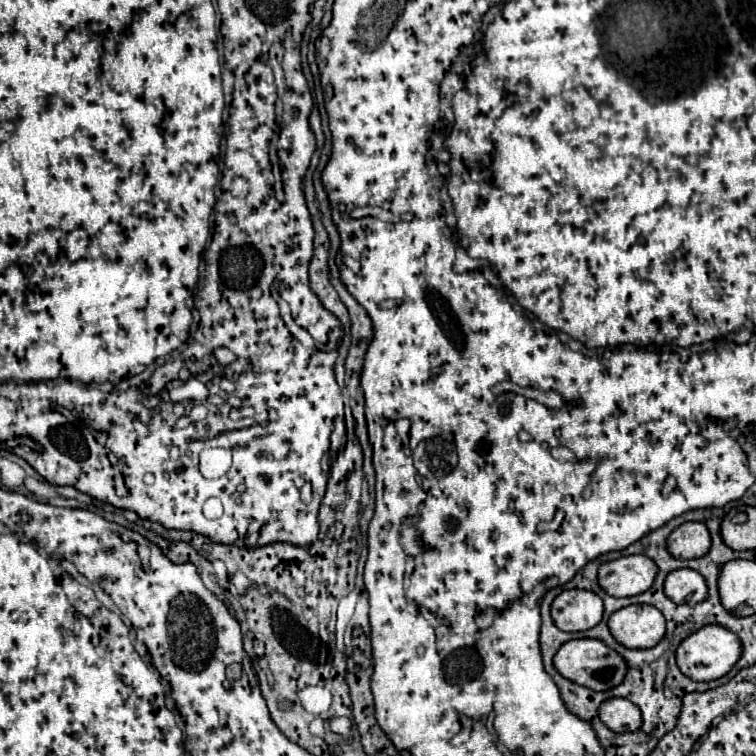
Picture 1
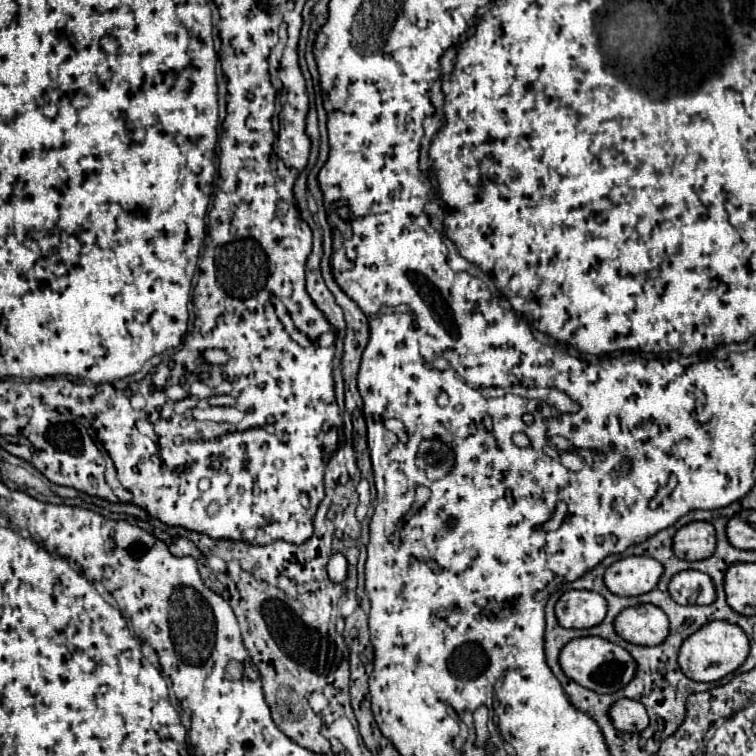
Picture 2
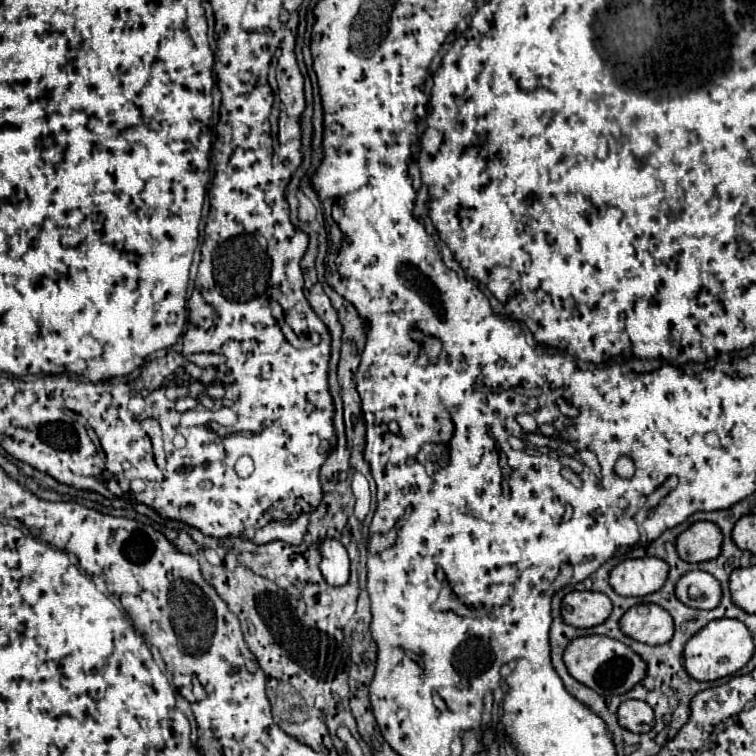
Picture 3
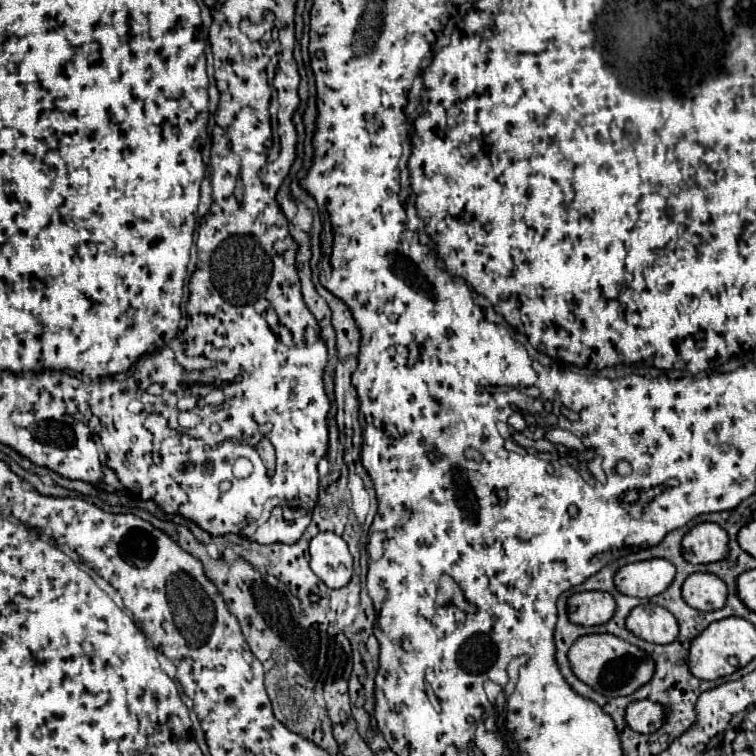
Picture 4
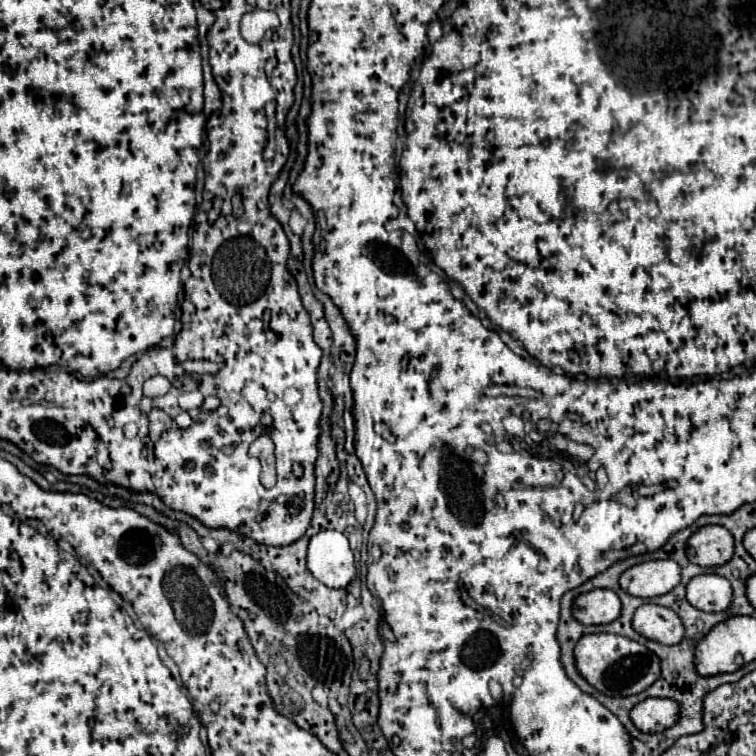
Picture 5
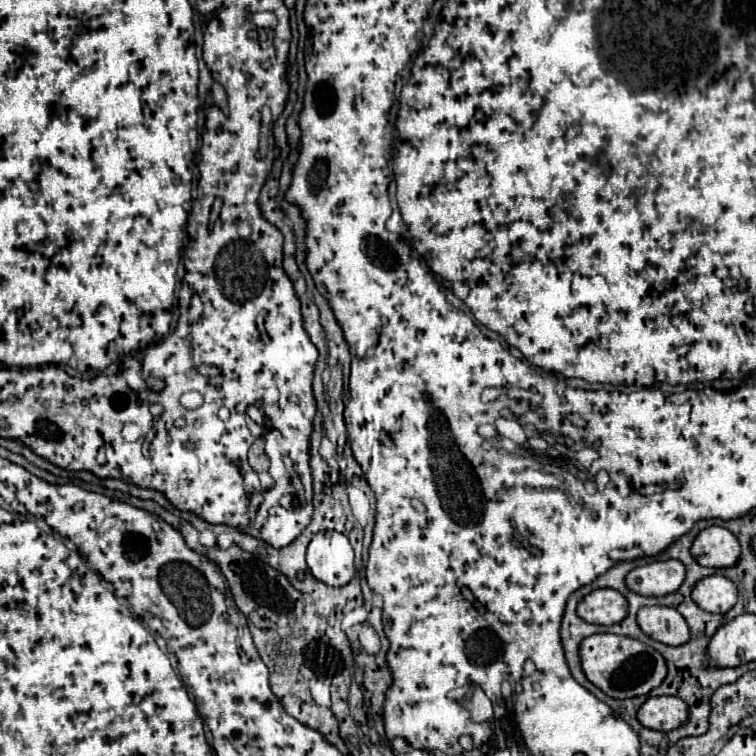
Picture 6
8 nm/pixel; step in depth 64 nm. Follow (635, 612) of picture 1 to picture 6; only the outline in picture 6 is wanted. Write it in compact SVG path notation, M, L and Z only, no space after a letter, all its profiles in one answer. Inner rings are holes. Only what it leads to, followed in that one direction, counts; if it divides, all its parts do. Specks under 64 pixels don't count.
M644 606L638 610L636 622L644 634L662 644L680 646L688 640L688 624L684 624L684 616L680 616L674 608Z

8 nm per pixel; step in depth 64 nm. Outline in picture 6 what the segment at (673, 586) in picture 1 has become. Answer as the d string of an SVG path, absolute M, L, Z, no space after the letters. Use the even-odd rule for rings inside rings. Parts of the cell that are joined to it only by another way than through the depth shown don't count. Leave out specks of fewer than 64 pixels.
M706 576L694 584L692 600L706 612L726 614L736 604L736 584L724 576Z

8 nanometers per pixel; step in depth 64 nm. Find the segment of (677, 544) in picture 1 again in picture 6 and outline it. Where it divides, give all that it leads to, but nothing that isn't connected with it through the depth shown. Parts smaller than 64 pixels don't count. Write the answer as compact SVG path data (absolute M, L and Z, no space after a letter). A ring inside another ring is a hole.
M710 526L694 538L690 554L700 566L728 568L740 558L740 544L730 530L722 526Z

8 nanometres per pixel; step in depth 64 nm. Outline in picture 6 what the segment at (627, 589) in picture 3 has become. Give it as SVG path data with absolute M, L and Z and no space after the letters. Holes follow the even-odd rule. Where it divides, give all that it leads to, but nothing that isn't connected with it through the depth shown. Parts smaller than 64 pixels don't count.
M680 560L650 562L634 568L626 576L628 590L640 596L666 596L668 592L676 592L682 582L684 564L680 564Z

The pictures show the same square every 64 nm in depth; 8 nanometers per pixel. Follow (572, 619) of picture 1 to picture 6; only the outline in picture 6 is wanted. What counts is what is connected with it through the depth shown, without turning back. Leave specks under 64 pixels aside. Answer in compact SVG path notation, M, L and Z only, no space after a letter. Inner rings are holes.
M600 588L582 598L576 608L576 614L584 622L610 626L626 616L626 606L628 602L624 600L624 596L620 596L620 592L612 588Z

